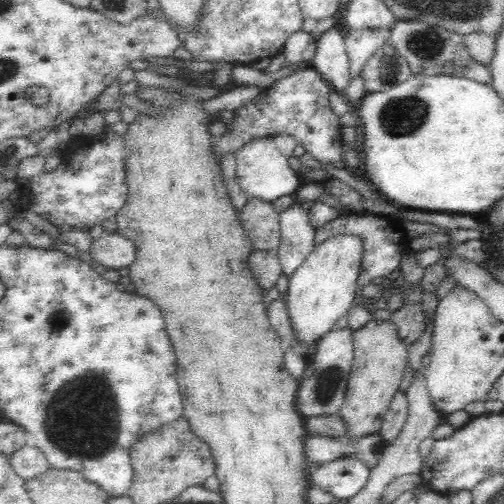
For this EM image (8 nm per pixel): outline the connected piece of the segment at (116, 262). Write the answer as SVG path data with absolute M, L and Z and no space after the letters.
M105 233L93 238L87 248L90 260L104 266L105 270L126 268L133 260L135 248L132 241L116 233Z

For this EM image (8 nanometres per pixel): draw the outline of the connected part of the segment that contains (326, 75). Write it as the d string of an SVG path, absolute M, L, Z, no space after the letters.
M338 26L328 28L315 40L314 57L309 63L321 76L332 84L339 94L348 86L348 59L345 51L345 35Z

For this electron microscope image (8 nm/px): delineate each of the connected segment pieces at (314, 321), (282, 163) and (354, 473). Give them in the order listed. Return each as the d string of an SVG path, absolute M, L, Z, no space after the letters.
M340 231L328 235L315 244L300 268L289 280L286 303L300 337L311 348L313 342L325 332L335 328L336 320L352 308L359 286L360 270L366 254L366 237L354 231Z
M250 137L238 150L236 150L237 170L236 176L240 188L250 197L271 203L283 196L295 195L298 188L304 184L300 173L296 172L288 163L272 137Z
M338 460L320 465L310 476L310 483L328 492L334 499L350 499L363 490L369 477L369 471L364 465L350 461Z

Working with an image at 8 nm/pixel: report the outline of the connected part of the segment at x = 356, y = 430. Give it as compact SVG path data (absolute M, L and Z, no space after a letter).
M374 319L364 328L355 330L353 343L355 357L336 413L344 423L342 437L358 441L380 432L391 396L402 379L407 347L396 338L395 328L389 321Z

